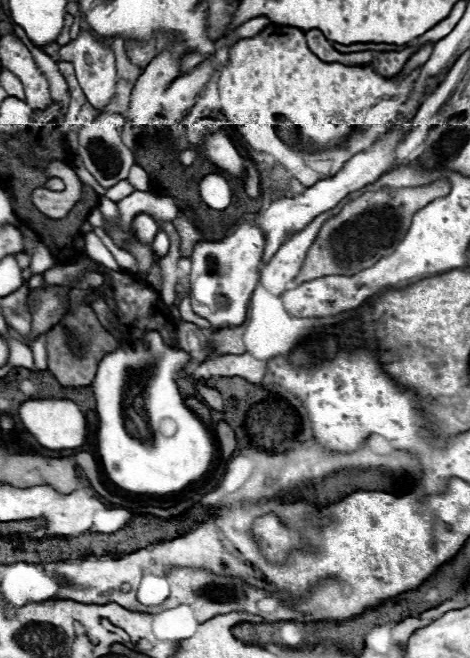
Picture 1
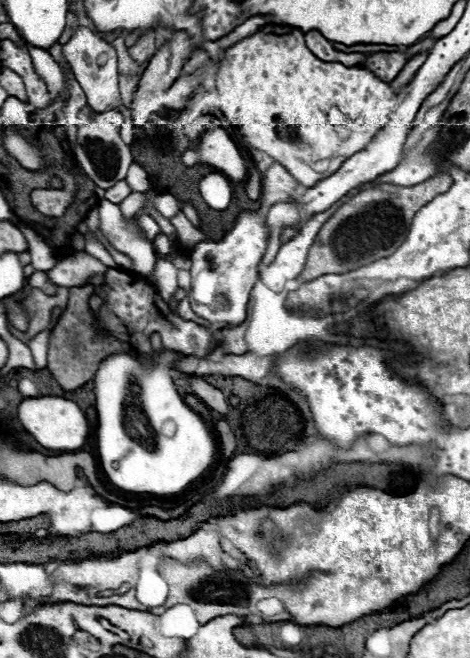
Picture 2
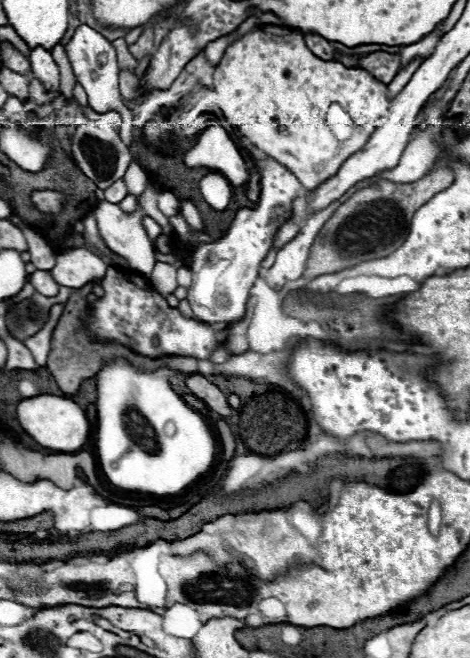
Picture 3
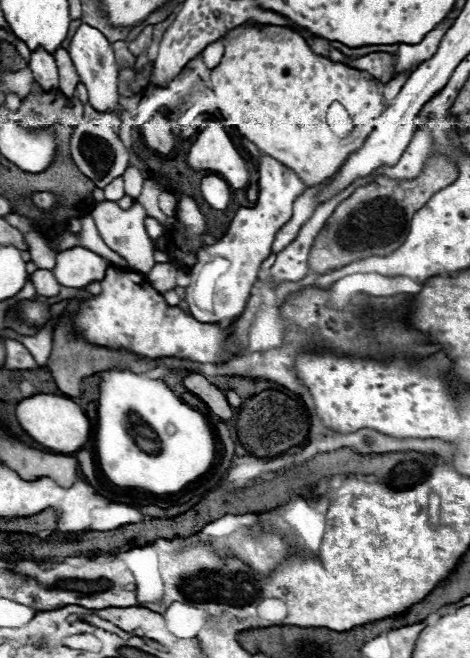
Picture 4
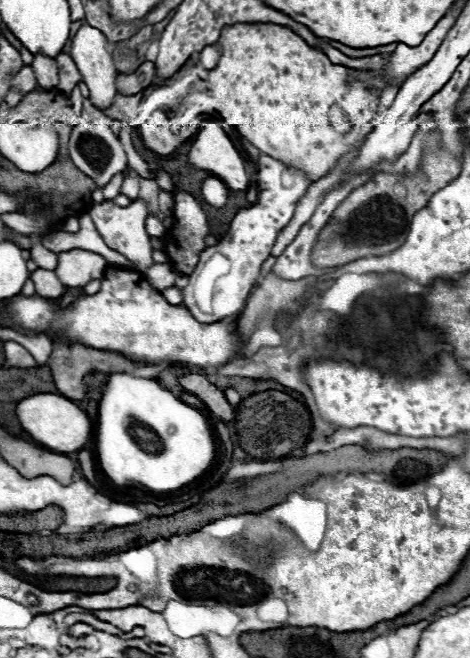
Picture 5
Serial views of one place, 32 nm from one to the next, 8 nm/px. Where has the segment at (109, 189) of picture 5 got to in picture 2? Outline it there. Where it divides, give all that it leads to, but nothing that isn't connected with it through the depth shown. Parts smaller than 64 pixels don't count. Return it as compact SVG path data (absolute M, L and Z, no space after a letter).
M118 182L118 184L114 184L112 188L106 190L106 196L104 198L110 200L110 202L114 202L114 204L120 204L128 194L130 194L128 184L126 182Z

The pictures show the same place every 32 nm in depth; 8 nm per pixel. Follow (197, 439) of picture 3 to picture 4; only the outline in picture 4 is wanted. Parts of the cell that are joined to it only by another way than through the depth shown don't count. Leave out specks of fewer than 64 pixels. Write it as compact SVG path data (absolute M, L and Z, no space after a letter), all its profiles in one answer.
M108 370L100 382L96 452L112 484L168 494L182 490L210 468L214 438L206 418L170 392L164 380Z

